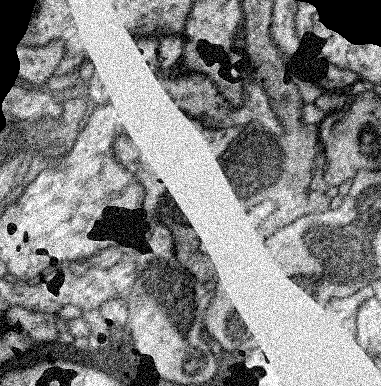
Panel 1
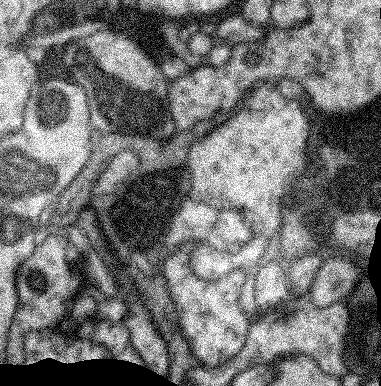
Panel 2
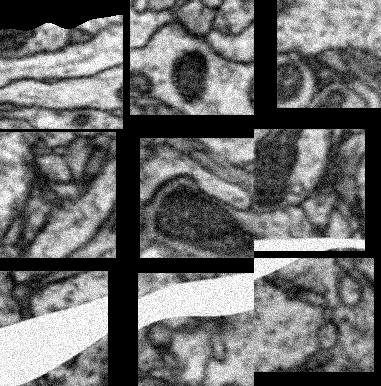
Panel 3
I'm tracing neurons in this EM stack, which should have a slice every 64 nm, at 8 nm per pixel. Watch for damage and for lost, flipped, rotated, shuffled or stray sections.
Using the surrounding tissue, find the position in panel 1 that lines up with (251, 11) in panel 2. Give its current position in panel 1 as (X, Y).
(28, 342)

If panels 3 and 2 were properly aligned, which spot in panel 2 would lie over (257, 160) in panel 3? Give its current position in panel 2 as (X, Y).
(108, 108)

